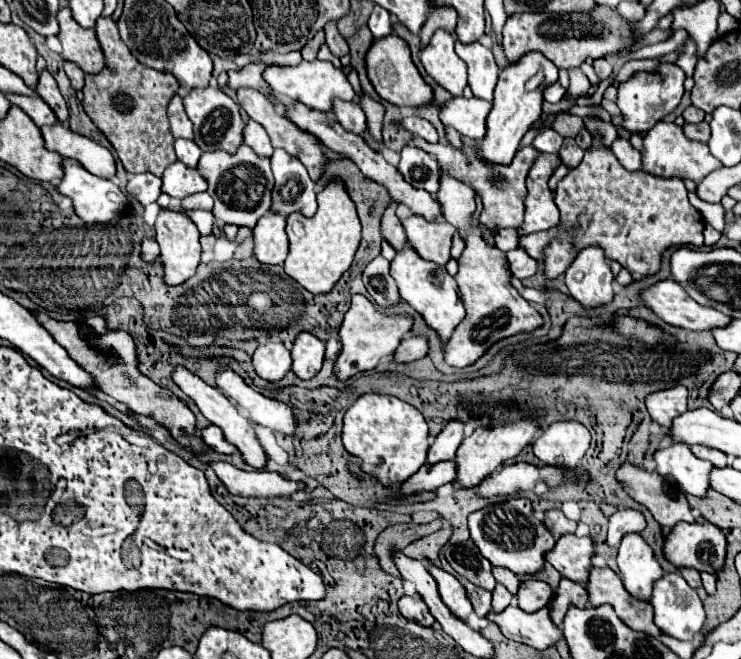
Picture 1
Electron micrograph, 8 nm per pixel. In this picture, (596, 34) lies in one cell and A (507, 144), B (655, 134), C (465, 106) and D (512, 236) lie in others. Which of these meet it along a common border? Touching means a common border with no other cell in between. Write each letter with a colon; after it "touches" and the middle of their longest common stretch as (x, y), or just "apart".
A: touches (539, 52)
B: apart
C: apart
D: apart

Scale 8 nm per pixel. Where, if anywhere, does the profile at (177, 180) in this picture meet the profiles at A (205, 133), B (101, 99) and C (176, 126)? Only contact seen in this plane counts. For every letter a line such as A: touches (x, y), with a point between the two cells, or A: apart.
A: apart
B: touches (167, 167)
C: apart

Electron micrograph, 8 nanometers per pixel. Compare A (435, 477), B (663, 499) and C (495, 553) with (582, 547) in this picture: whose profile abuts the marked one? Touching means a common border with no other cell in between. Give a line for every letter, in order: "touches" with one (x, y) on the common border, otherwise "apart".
A: apart
B: apart
C: touches (550, 550)

